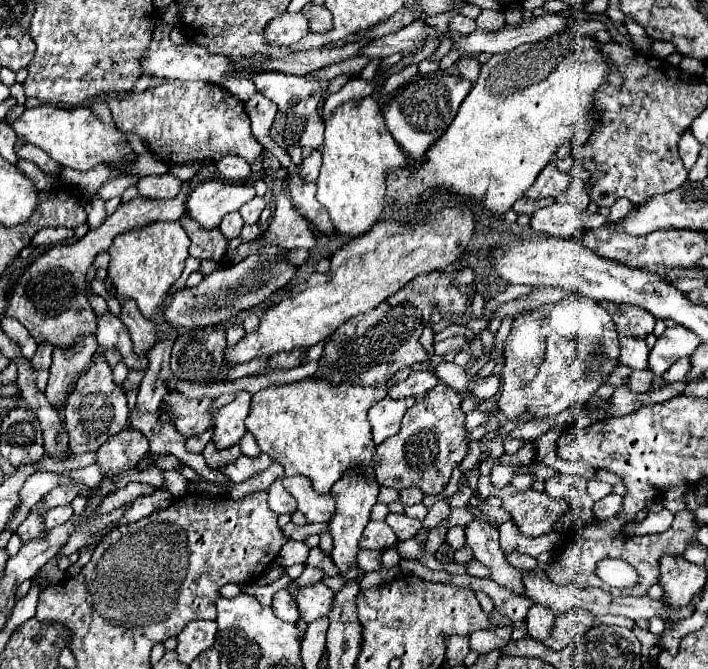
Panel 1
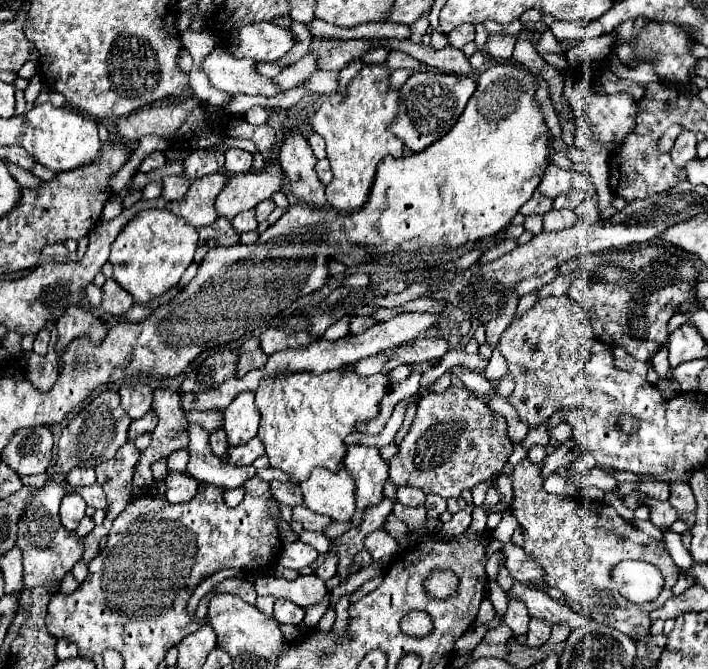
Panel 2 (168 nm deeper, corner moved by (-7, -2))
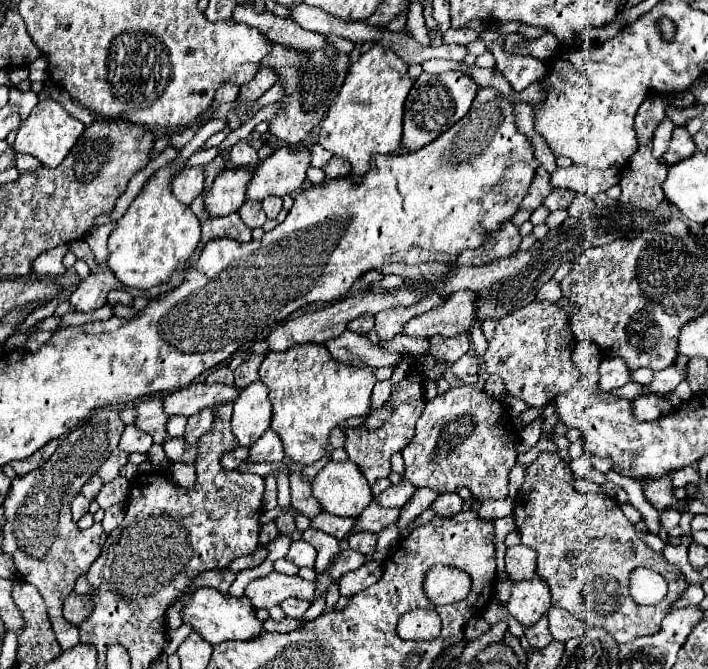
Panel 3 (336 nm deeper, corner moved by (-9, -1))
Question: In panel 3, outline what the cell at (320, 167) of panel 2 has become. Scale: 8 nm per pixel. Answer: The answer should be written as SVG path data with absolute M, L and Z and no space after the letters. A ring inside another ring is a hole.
M333 156L331 162L323 168L323 172L325 172L327 178L343 178L343 176L347 176L351 172L351 164L347 164L343 158Z

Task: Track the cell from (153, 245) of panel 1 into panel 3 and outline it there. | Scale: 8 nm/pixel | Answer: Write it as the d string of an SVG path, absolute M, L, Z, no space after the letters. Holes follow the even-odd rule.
M209 120L203 124L197 134L187 142L181 150L181 154L169 162L167 166L159 168L141 188L141 192L135 196L123 218L115 222L115 228L109 234L109 268L113 274L131 288L137 290L149 290L153 286L159 286L169 280L171 272L181 264L183 260L189 260L199 238L201 238L201 228L197 216L191 212L189 206L181 204L171 190L171 180L177 174L177 170L195 154L203 148L205 140L223 130L225 124L221 120Z

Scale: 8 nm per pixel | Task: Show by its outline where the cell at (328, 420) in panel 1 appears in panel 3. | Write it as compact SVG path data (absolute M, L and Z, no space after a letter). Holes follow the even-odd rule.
M299 344L291 346L285 352L267 352L263 364L259 366L259 378L269 388L269 400L273 404L273 420L271 428L281 436L285 456L297 464L313 464L325 456L329 432L343 420L351 416L363 416L371 406L371 390L375 386L373 368L347 366L343 362L335 362L329 350L323 344Z

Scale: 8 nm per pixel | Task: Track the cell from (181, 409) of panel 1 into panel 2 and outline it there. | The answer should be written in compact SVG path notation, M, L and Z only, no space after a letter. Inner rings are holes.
M155 389L153 393L153 405L151 405L155 411L157 411L157 417L159 417L159 423L153 431L153 441L151 445L141 453L141 459L137 463L137 471L133 475L133 491L131 495L133 497L139 497L143 495L151 483L153 483L153 477L151 477L151 465L155 461L159 461L161 457L169 457L169 453L177 451L177 449L187 449L189 447L189 433L187 433L187 427L189 427L189 421L187 421L187 411L181 407L181 391L171 391L171 389Z

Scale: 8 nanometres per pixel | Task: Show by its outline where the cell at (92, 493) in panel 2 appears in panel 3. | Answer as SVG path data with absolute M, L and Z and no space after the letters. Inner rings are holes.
M119 476L119 478L115 478L115 482L109 482L109 484L105 484L101 488L101 492L95 498L95 502L103 510L107 510L107 508L111 508L115 504L123 504L127 500L127 496L129 496L129 480Z

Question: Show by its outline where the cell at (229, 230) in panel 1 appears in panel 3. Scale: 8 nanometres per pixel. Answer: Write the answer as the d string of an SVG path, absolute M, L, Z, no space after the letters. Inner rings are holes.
M245 200L245 204L239 210L239 216L241 216L241 220L249 228L259 228L267 220L265 214L263 214L263 208L261 208L261 202L259 200Z

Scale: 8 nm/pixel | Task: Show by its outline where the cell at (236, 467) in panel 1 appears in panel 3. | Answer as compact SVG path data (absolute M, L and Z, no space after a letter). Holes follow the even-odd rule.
M167 438L163 442L163 450L165 450L165 456L171 462L187 462L187 464L191 464L197 458L197 446L185 448L183 438Z

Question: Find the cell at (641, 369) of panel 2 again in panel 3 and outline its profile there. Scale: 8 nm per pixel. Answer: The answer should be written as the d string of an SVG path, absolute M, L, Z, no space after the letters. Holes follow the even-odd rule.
M605 358L599 366L599 388L609 392L629 382L629 368L621 358Z

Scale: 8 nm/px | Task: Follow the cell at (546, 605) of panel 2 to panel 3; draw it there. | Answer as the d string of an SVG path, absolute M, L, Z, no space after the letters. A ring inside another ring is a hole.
M549 608L547 612L549 616L549 628L551 634L557 642L567 642L571 638L581 636L587 630L587 624L579 618L575 618L573 614L569 614L567 610L559 610L559 608Z

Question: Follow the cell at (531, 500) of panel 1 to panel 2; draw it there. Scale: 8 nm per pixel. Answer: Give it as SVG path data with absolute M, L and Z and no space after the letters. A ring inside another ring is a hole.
M523 459L519 465L513 467L511 473L515 491L511 513L515 515L515 519L527 535L523 551L533 555L543 565L547 573L547 583L551 587L561 589L569 603L583 605L593 621L607 623L613 629L619 629L631 637L635 633L649 633L649 613L653 609L659 609L661 603L665 603L671 597L671 587L675 585L681 573L679 567L673 563L669 551L665 549L665 541L661 539L657 543L653 537L647 537L631 523L627 523L623 517L619 517L617 511L609 505L587 499L583 503L581 499L547 493L543 489L543 479L539 471L539 465L531 465L527 459ZM623 559L649 561L661 571L665 587L657 601L645 605L629 603L623 595L617 593L609 577L611 567L615 567Z

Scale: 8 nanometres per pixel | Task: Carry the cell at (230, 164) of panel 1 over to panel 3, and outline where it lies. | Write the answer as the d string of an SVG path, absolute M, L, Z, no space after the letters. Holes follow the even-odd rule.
M241 140L229 150L229 162L235 168L251 168L259 162L259 156L257 150L247 140Z

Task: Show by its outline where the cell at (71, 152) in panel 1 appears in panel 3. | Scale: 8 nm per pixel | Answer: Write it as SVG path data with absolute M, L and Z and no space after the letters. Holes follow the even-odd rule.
M47 98L41 100L29 114L29 118L21 124L21 128L17 130L17 140L15 140L15 150L29 154L33 158L37 158L43 166L55 168L63 162L63 158L67 156L67 152L73 148L73 144L77 142L77 138L81 136L81 132L85 130L85 126L75 120L59 102Z

